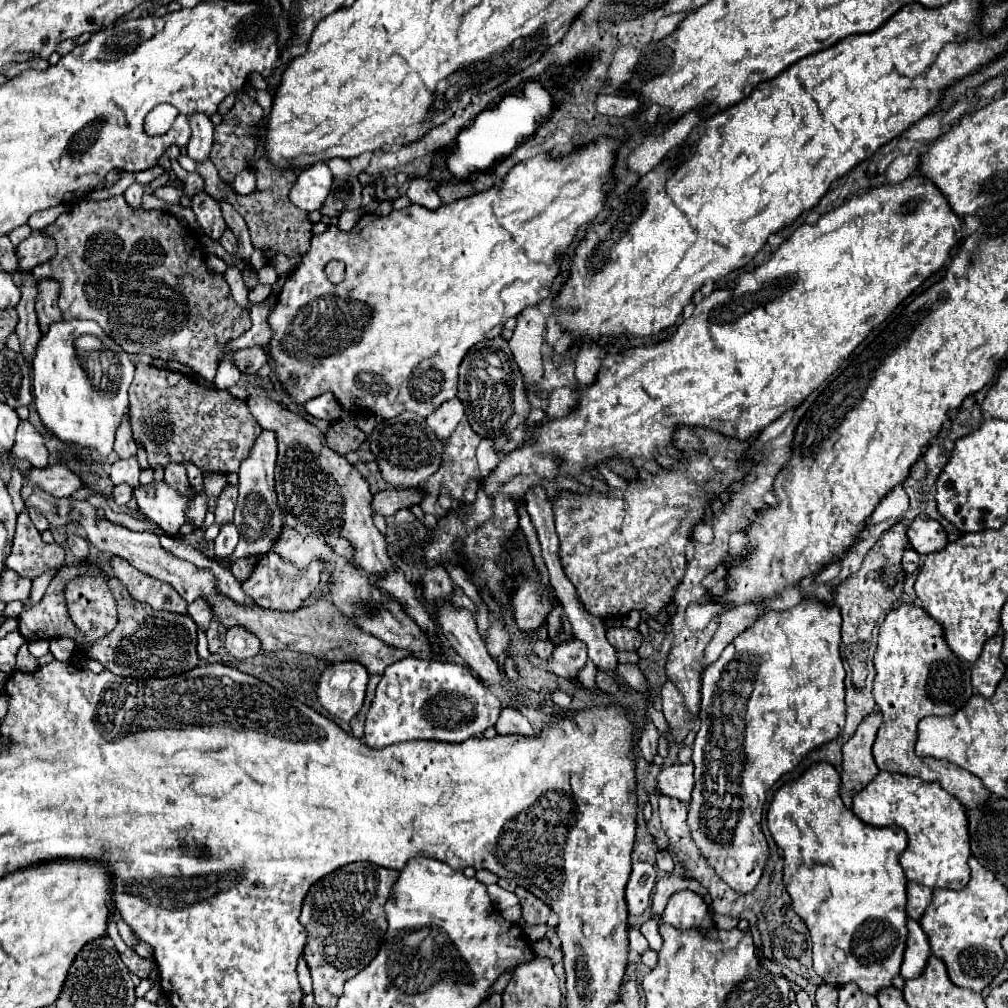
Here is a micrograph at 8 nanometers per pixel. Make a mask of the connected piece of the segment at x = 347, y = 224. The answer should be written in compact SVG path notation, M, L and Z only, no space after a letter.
M343 212L339 216L339 224L337 226L339 226L341 232L349 232L359 218L361 218L361 212Z

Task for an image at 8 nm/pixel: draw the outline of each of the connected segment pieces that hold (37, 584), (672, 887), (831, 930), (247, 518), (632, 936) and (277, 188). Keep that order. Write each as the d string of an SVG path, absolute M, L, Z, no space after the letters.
M43 572L35 582L33 582L33 588L31 588L31 602L39 602L41 596L45 594L49 582L55 578L57 572Z
M669 872L663 878L659 878L657 886L655 886L655 894L653 894L653 914L659 916L659 912L663 912L665 902L669 900L669 896L677 890L691 890L691 892L699 892L699 882L693 878L683 880L679 876L679 872Z
M817 762L813 764L809 770L805 770L797 780L785 784L783 788L779 788L773 796L773 802L769 806L767 812L767 824L771 830L771 836L775 840L775 844L783 850L783 884L791 896L793 902L793 910L801 916L801 920L807 924L809 932L811 932L811 940L813 940L813 968L815 972L829 984L829 986L843 986L847 982L855 982L865 994L875 996L883 986L891 986L891 980L899 974L899 966L903 960L903 952L905 952L905 940L907 940L907 916L905 916L905 904L907 904L907 878L903 874L903 868L899 866L899 854L907 848L907 834L903 828L897 826L889 826L889 828L875 828L875 826L867 826L863 824L849 808L845 808L845 804L841 802L839 796L839 774L837 770L827 764L827 762Z
M261 432L255 440L255 446L251 450L251 456L241 464L239 468L239 502L235 508L235 524L239 530L239 544L235 548L235 556L237 558L249 558L249 556L265 556L281 528L283 528L283 512L277 504L277 496L275 496L275 480L273 480L273 468L275 468L275 460L277 460L277 440L273 432Z
M631 928L629 930L629 946L631 946L631 950L635 950L635 952L643 952L645 948L649 948L647 946L647 940L643 938L643 934L639 932L639 928Z
M180 155L177 158L181 167L188 172L199 173L205 180L206 186L204 191L216 200L227 200L247 222L249 226L249 234L251 234L251 244L253 248L261 248L265 252L265 256L273 256L275 252L281 252L285 256L297 256L297 254L305 254L309 250L311 244L311 220L307 216L307 212L301 212L291 200L289 200L289 190L295 184L295 172L289 170L273 170L269 160L259 158L255 162L255 178L257 178L257 186L251 194L247 196L239 196L225 184L218 175L218 171L210 159L197 162L189 158L187 155Z

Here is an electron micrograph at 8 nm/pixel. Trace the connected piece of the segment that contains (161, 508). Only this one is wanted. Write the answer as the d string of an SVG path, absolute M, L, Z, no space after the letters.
M163 480L153 482L149 488L137 488L135 490L135 500L139 506L139 512L155 522L165 534L175 536L185 524L185 510L189 504L189 498L179 496L177 490L169 488Z

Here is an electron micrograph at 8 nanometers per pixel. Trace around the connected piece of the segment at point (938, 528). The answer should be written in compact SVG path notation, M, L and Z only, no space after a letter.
M915 518L907 528L909 546L919 554L929 554L943 550L947 546L947 534L937 520Z

